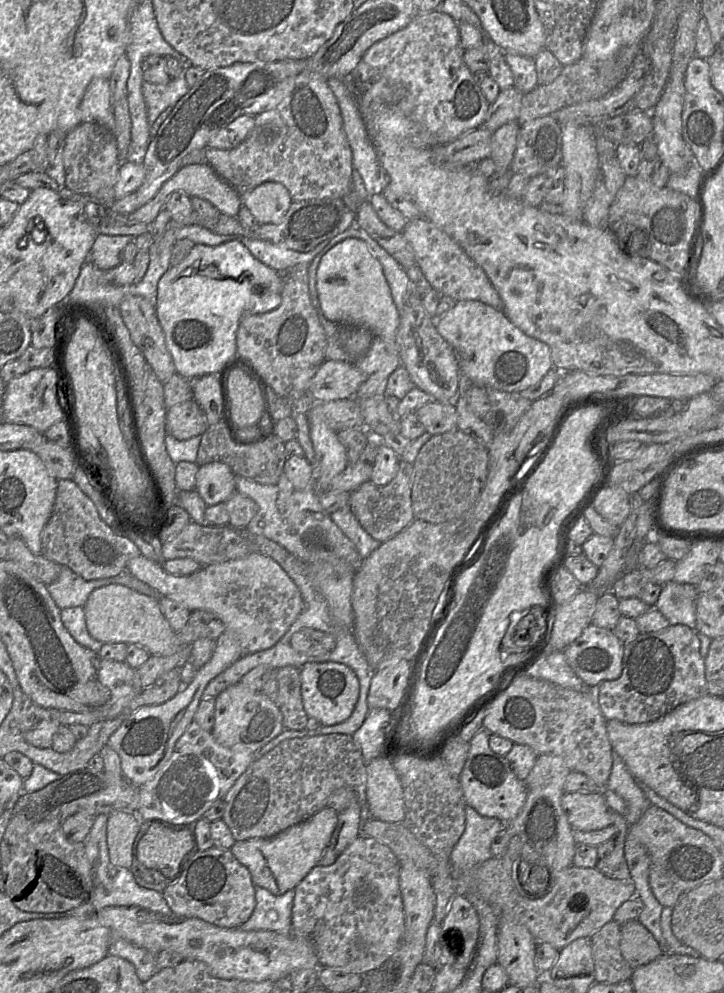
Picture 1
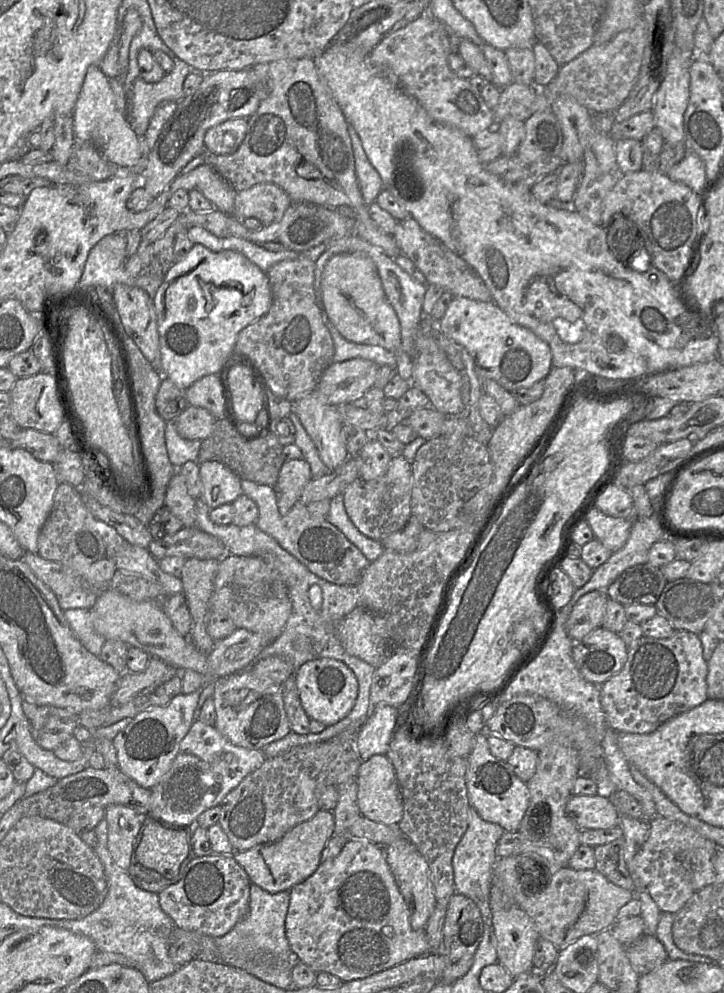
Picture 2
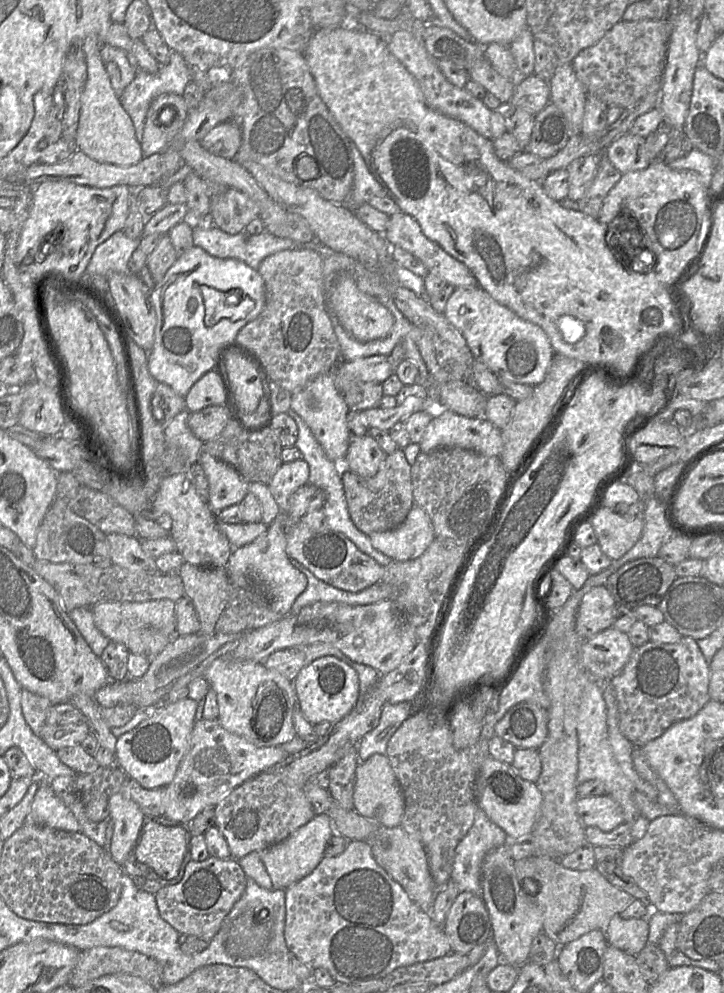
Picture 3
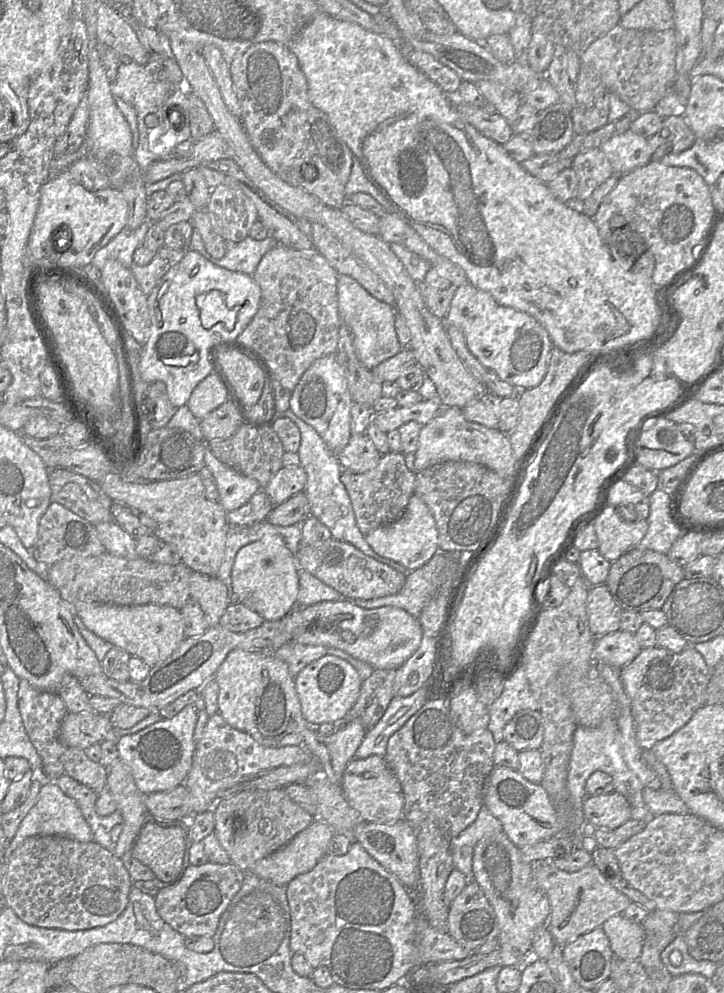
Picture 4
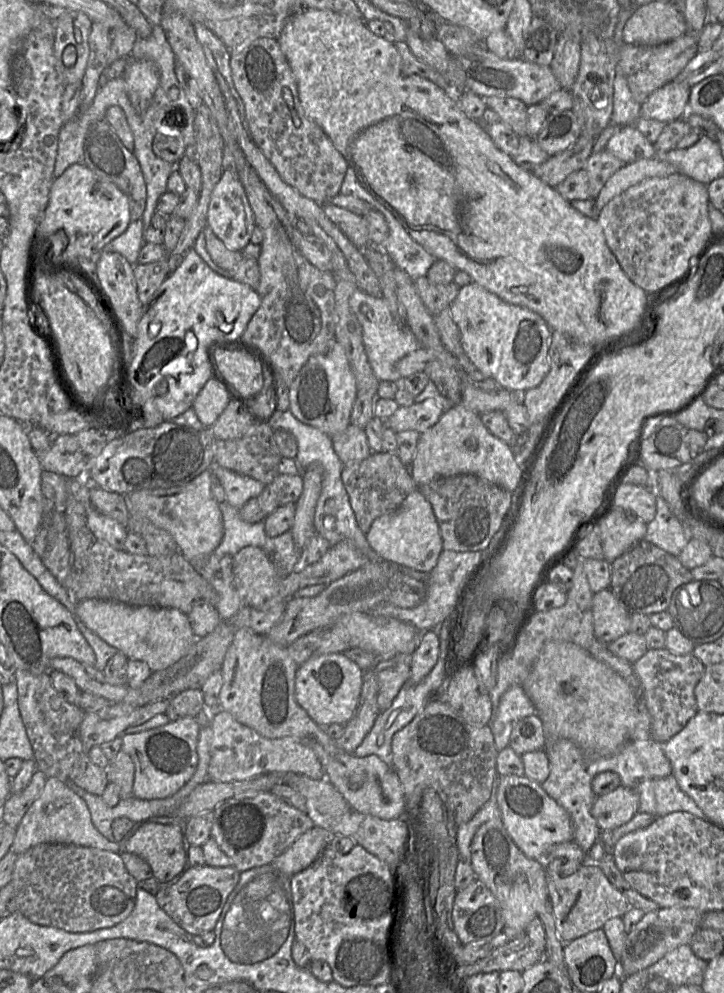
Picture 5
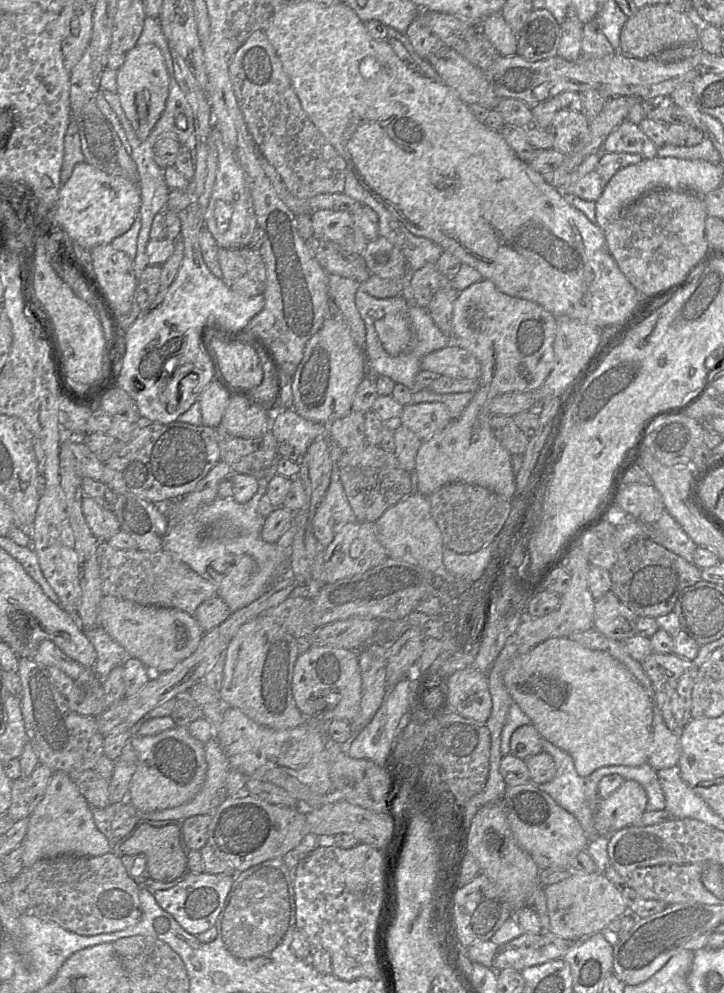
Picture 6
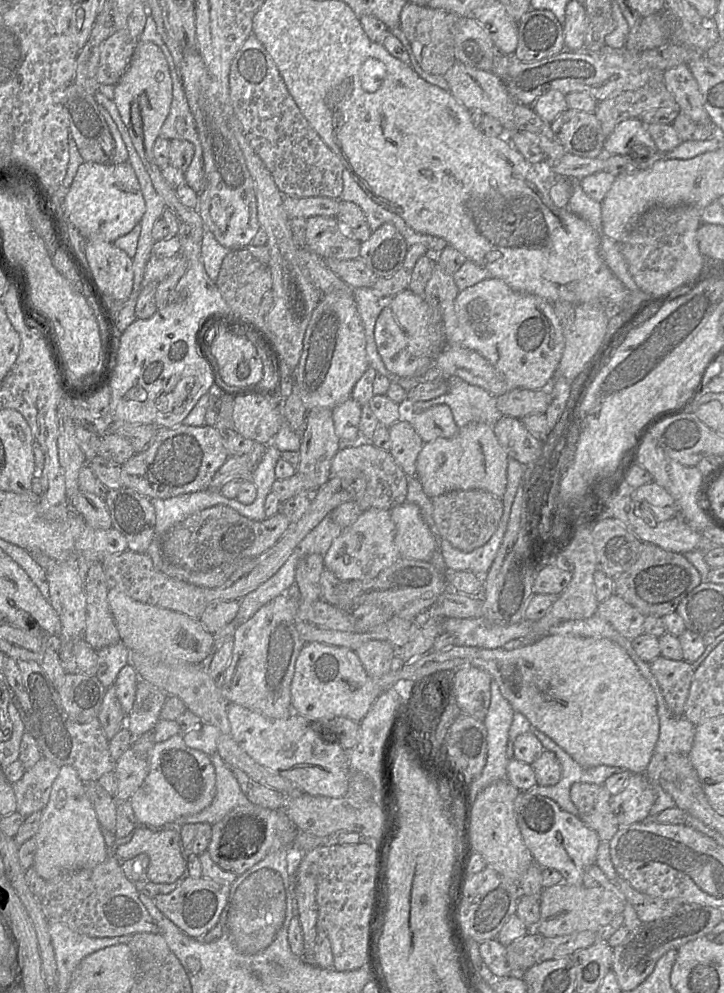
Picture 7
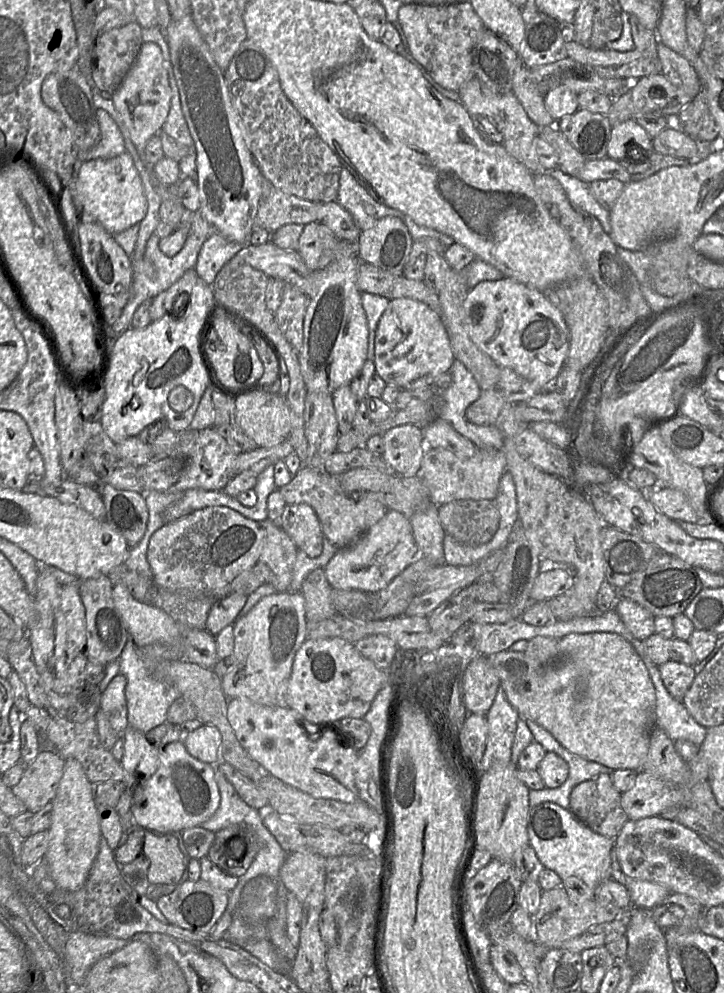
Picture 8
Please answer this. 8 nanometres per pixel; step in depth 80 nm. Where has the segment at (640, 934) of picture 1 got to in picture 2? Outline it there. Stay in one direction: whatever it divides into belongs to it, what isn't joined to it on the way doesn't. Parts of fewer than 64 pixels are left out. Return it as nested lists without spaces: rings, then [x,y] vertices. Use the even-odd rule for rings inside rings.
[[[644,933],[625,947],[630,964],[639,976],[653,971],[668,960],[663,944],[649,933]]]

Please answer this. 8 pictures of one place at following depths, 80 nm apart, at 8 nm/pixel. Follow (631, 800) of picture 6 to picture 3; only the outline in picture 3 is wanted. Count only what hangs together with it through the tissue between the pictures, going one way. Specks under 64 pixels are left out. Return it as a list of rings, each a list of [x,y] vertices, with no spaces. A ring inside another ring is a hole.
[[[609,795],[579,797],[576,808],[579,819],[585,827],[596,827],[608,832],[624,823],[621,807]]]

